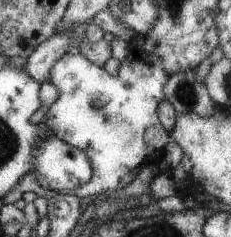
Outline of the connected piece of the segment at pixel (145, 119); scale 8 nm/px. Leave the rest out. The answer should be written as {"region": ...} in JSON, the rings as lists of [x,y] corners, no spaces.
{"region":[[[142,49],[130,50],[126,60],[119,64],[117,75],[112,75],[90,62],[78,51],[62,55],[58,62],[53,64],[49,82],[58,87],[60,96],[48,107],[42,123],[47,126],[49,135],[54,135],[67,145],[84,151],[91,162],[93,173],[90,180],[79,187],[54,192],[50,196],[94,196],[94,194],[118,190],[126,186],[136,176],[141,166],[153,164],[158,171],[164,168],[165,146],[170,140],[167,130],[159,121],[157,108],[158,103],[165,99],[163,86],[168,77],[159,58],[149,55]]]}

